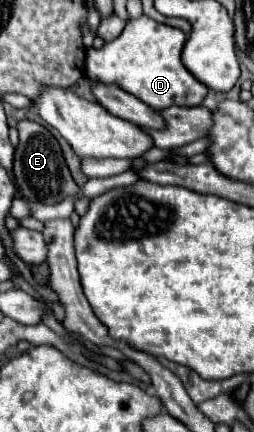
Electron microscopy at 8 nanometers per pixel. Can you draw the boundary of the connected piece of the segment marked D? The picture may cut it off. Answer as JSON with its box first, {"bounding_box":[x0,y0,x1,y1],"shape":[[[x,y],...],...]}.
{"bounding_box":[86,16,208,110],"shape":[[[148,16],[126,22],[122,34],[102,48],[86,50],[86,76],[90,80],[102,80],[102,84],[118,84],[128,94],[140,98],[154,110],[170,106],[200,106],[208,88],[198,82],[182,64],[180,54],[186,36],[182,30],[158,24]]]}

